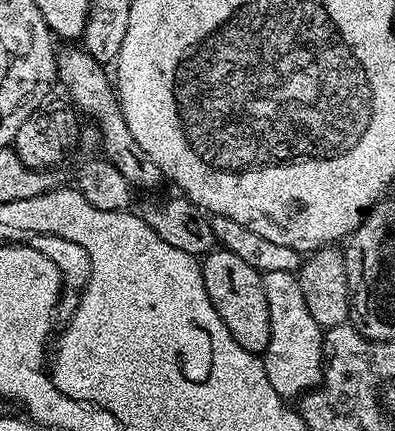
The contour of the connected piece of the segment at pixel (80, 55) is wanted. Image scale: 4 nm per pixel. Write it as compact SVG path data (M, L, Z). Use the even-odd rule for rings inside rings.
M64 46L56 53L56 74L59 83L64 84L68 96L73 100L81 113L85 112L100 127L100 144L104 147L103 159L109 160L114 167L132 184L133 189L156 188L162 184L162 175L158 166L150 162L150 154L134 142L134 134L130 134L130 126L126 126L126 118L120 109L120 101L116 98L113 81L106 73L105 65L98 63L89 52L80 46Z

